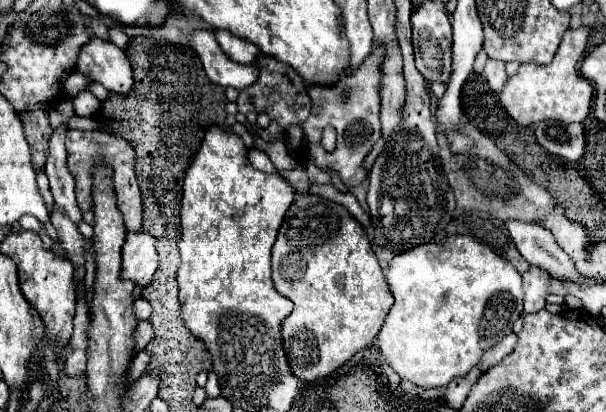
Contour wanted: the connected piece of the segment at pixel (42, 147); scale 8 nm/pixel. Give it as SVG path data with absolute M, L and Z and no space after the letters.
M42 109L30 111L30 115L24 115L24 131L26 139L30 143L32 151L32 165L36 171L44 171L46 157L48 157L48 141L52 135L50 123L48 123L48 113Z

